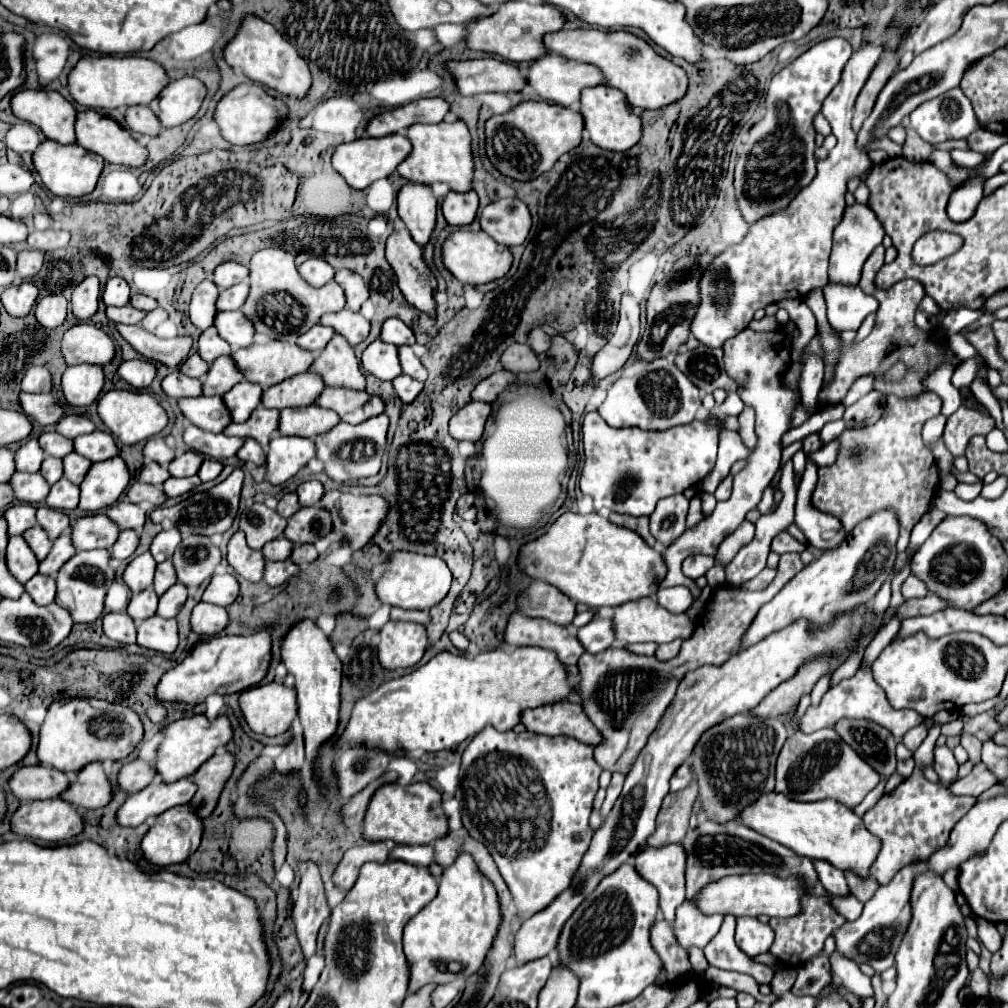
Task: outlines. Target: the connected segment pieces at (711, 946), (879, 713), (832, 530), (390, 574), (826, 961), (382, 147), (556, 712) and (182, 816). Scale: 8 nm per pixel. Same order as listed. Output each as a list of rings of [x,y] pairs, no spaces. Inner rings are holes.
[[[726,916],[720,932],[706,944],[704,956],[710,966],[722,968],[722,970],[734,970],[750,974],[758,984],[768,984],[768,978],[772,978],[774,970],[752,962],[742,950],[738,950],[734,942],[734,928],[736,928],[736,916]]]
[[[862,664],[858,668],[858,672],[852,676],[852,678],[846,678],[846,680],[840,680],[838,684],[834,684],[820,700],[818,706],[808,706],[808,710],[804,712],[804,716],[798,720],[798,728],[804,732],[804,734],[810,734],[810,732],[816,732],[820,728],[832,728],[838,720],[842,718],[864,718],[864,720],[872,720],[880,726],[884,726],[886,730],[890,730],[894,734],[896,740],[902,740],[902,736],[918,726],[924,718],[916,714],[916,710],[894,710],[884,694],[884,690],[876,684],[874,676],[872,676],[872,668]]]
[[[806,456],[806,470],[804,470],[802,482],[798,486],[798,496],[796,496],[794,522],[804,532],[810,546],[818,550],[830,550],[830,546],[838,546],[846,538],[846,532],[840,518],[818,512],[810,502],[812,490],[816,486],[816,470],[818,466]]]
[[[394,552],[386,574],[376,584],[376,594],[384,604],[398,606],[404,610],[428,610],[444,600],[450,590],[452,574],[448,566],[436,556],[422,556],[412,552]]]
[[[828,938],[824,942],[824,950],[810,958],[808,962],[800,964],[796,968],[798,978],[796,978],[796,994],[808,994],[808,996],[818,996],[824,992],[826,986],[832,984],[832,972],[830,972],[830,954],[834,952],[834,942]]]
[[[390,134],[388,138],[358,138],[348,144],[340,144],[332,156],[332,166],[342,178],[348,182],[348,186],[356,190],[364,190],[370,184],[374,184],[380,178],[388,178],[396,172],[398,164],[406,160],[410,154],[412,144],[404,134]]]
[[[558,702],[556,706],[540,706],[536,710],[526,710],[522,724],[536,734],[572,736],[588,746],[600,746],[604,742],[602,734],[590,722],[582,706],[574,702]]]
[[[184,804],[184,806],[176,806],[166,810],[164,814],[158,816],[158,822],[148,830],[148,834],[142,840],[142,852],[144,858],[152,864],[160,864],[160,866],[170,866],[170,864],[180,864],[184,862],[192,852],[196,852],[196,848],[200,846],[200,838],[202,838],[204,826],[202,826],[202,818],[196,814],[194,806]]]

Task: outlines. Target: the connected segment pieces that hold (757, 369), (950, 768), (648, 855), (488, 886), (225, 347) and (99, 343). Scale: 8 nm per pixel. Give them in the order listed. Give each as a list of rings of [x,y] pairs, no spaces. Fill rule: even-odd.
[[[746,328],[736,334],[734,338],[726,340],[722,350],[724,350],[724,364],[726,364],[726,374],[738,384],[738,394],[742,402],[756,412],[756,448],[752,454],[746,458],[746,468],[740,470],[734,476],[734,490],[730,500],[718,502],[712,516],[708,516],[704,522],[700,522],[696,528],[686,530],[668,550],[664,552],[664,560],[668,566],[668,574],[660,586],[680,586],[682,576],[678,576],[682,570],[684,558],[692,554],[706,554],[716,558],[716,550],[720,542],[730,536],[742,522],[748,510],[756,508],[764,488],[772,482],[776,470],[780,468],[782,460],[782,436],[792,428],[792,412],[800,404],[800,394],[792,388],[786,386],[786,372],[792,364],[790,360],[790,344],[780,344],[783,341],[782,333],[777,331],[756,332]]]
[[[934,746],[934,764],[932,768],[936,770],[940,780],[952,780],[958,772],[956,760],[952,758],[952,750],[948,746]]]
[[[668,844],[662,848],[646,846],[634,858],[636,872],[660,892],[660,910],[664,920],[674,926],[674,912],[684,902],[684,848]]]
[[[460,854],[460,858],[444,870],[438,896],[412,916],[404,928],[404,954],[410,970],[408,994],[416,994],[430,982],[448,984],[474,974],[482,966],[498,926],[500,904],[492,882],[476,870],[470,854]]]
[[[214,326],[202,332],[202,336],[200,336],[200,340],[198,340],[198,354],[200,354],[208,364],[212,364],[218,356],[228,354],[228,352],[230,352],[230,344],[220,338],[220,334],[218,334],[218,330],[216,330]]]
[[[76,324],[62,338],[62,354],[68,366],[74,364],[108,364],[116,354],[112,338],[94,324]]]

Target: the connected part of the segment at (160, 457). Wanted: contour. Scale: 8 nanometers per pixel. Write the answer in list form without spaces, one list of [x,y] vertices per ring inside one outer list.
[[[152,436],[144,446],[144,460],[168,466],[174,460],[174,450],[164,442],[162,436]]]

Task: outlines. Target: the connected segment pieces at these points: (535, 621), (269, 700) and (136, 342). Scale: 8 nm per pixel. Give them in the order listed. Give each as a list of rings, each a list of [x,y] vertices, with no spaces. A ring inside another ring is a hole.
[[[520,612],[510,616],[504,638],[510,646],[540,646],[556,650],[558,658],[566,666],[576,664],[578,658],[584,654],[584,646],[580,644],[578,636],[572,634],[568,628],[542,618],[528,618]]]
[[[280,682],[254,686],[240,696],[244,718],[256,734],[278,736],[290,730],[298,714],[296,690]]]
[[[118,324],[118,332],[148,360],[162,362],[168,368],[178,368],[190,354],[192,338],[190,336],[178,336],[178,338],[158,338],[144,330],[142,326],[124,326]]]

